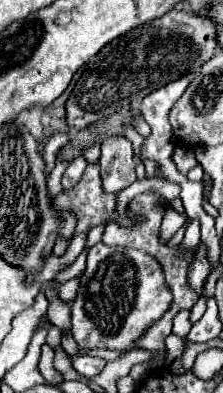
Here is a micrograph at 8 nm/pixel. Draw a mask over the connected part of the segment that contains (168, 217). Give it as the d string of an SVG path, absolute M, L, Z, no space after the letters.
M168 209L166 215L164 215L164 221L162 221L162 237L164 239L170 239L180 227L184 227L186 223L190 221L190 217L186 213L178 213L176 209Z

